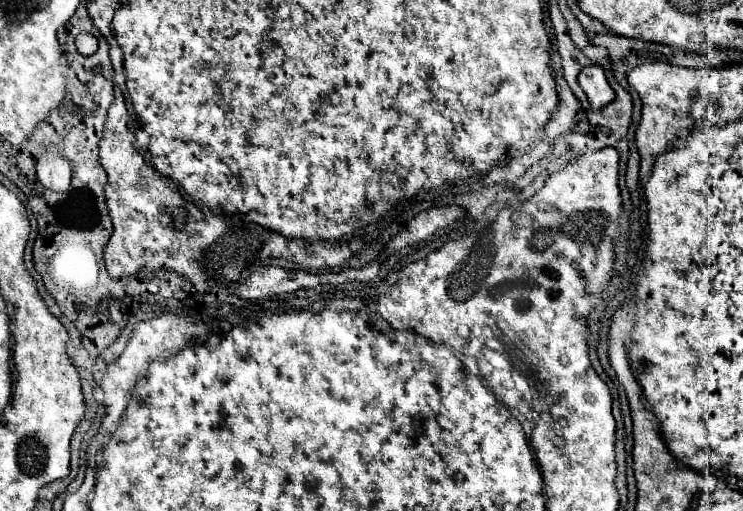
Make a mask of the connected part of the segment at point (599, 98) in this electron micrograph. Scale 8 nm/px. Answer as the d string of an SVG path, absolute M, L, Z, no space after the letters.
M587 65L579 73L579 85L587 93L593 109L605 107L607 103L611 103L615 99L615 91L609 87L609 83L605 79L605 71L599 65Z

